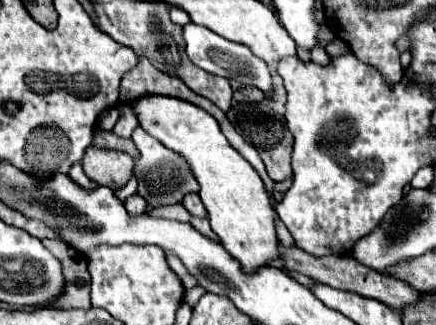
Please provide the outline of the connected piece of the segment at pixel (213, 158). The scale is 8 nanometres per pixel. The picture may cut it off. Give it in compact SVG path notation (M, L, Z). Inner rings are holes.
M169 96L143 98L137 102L135 112L147 134L185 158L201 186L199 196L209 214L213 232L219 236L225 250L237 256L243 270L255 270L275 258L279 240L267 190L255 168L227 142L217 120L203 108Z

